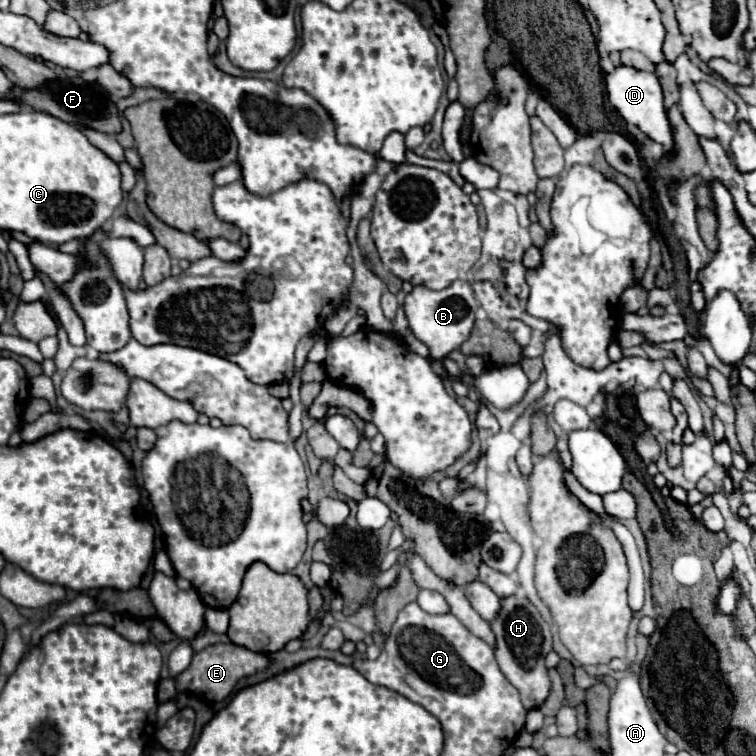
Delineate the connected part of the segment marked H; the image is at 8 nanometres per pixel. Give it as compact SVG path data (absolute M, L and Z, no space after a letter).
M510 596L502 600L502 612L498 614L498 620L494 620L494 624L490 626L496 634L494 654L500 664L500 670L508 678L508 682L520 692L524 708L534 710L542 706L542 702L548 698L550 692L548 668L544 666L546 654L552 650L552 634L548 624L542 620L536 606L532 606L526 598Z

